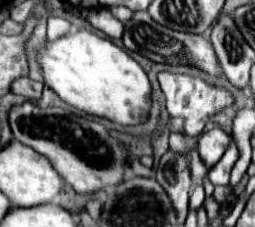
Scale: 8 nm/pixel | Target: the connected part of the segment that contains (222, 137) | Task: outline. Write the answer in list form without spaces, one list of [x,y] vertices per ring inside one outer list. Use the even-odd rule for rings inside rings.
[[[219,127],[201,133],[199,141],[197,141],[197,151],[199,151],[203,163],[207,167],[213,167],[225,153],[227,143],[229,143],[229,135]]]

